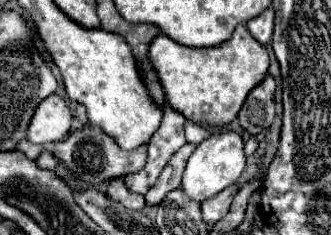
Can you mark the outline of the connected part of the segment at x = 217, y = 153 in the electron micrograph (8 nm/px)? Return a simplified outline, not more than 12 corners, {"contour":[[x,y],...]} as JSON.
{"contour":[[229,128],[197,144],[181,188],[195,202],[239,180],[243,138]]}

